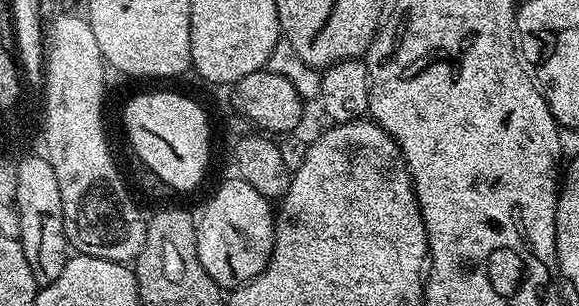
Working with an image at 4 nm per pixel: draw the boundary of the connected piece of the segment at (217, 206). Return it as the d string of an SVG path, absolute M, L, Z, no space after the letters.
M232 177L215 191L215 196L203 207L195 228L197 257L221 289L234 289L257 278L267 267L275 247L276 212L272 200L261 197L253 185Z

